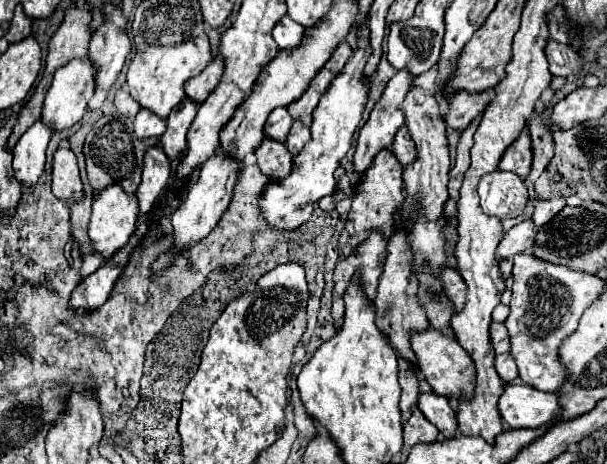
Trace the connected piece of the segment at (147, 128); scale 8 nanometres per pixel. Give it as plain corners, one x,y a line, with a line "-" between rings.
146,109
138,111
138,115
134,119
134,135
140,141
150,139
150,137
160,137
164,129
166,129
164,119
158,119
152,111
146,111

